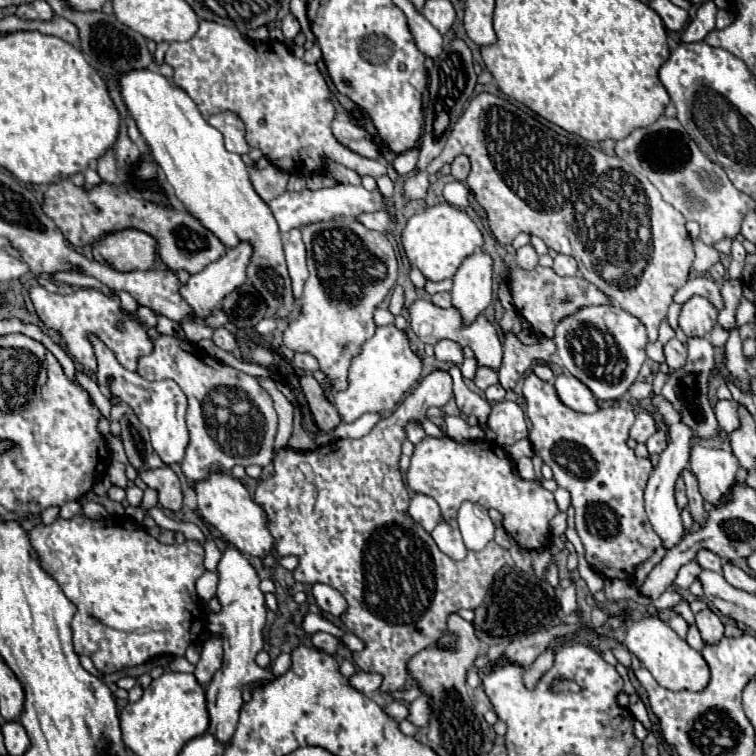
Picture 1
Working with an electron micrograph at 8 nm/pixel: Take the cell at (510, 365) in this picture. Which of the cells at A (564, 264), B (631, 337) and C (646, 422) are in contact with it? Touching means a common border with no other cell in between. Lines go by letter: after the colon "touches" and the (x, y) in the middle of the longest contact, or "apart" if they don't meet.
A: apart
B: touches (555, 347)
C: apart

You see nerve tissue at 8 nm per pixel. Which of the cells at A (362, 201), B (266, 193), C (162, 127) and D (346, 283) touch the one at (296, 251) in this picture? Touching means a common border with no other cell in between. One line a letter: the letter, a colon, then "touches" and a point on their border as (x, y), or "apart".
A: touches (291, 228)
B: apart
C: touches (287, 268)
D: touches (306, 262)

